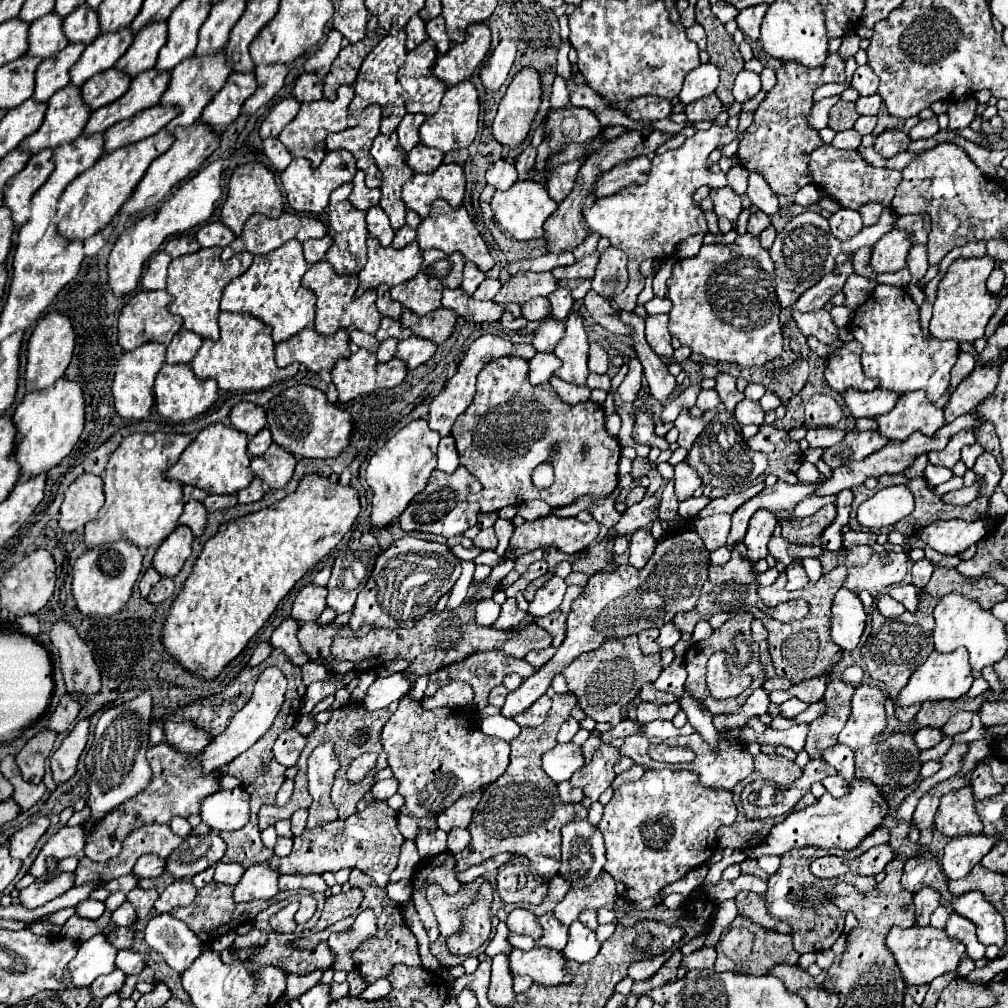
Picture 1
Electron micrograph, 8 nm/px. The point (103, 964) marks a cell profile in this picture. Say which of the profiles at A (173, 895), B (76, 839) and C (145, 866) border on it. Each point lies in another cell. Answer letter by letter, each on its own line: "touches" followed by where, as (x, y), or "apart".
A: apart
B: apart
C: apart

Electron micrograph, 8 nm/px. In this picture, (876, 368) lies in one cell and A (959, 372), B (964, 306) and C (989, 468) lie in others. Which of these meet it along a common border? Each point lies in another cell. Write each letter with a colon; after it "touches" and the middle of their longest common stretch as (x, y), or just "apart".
A: touches (951, 369)
B: touches (945, 339)
C: apart

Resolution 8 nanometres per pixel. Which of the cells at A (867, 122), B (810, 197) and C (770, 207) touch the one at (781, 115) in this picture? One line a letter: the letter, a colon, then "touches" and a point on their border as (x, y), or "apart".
A: apart
B: touches (801, 187)
C: touches (766, 182)

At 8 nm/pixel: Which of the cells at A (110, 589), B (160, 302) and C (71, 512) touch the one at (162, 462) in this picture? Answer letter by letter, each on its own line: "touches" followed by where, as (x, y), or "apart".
A: touches (118, 540)
B: apart
C: touches (102, 504)

